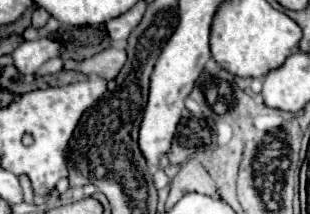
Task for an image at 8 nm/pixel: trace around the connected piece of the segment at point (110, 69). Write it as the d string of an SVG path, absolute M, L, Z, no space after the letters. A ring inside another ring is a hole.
M109 48L109 50L97 54L89 60L83 60L83 62L67 60L63 68L77 70L83 74L95 74L95 76L101 76L105 80L113 80L113 78L117 78L121 68L125 66L125 58L127 58L127 54L123 48Z

